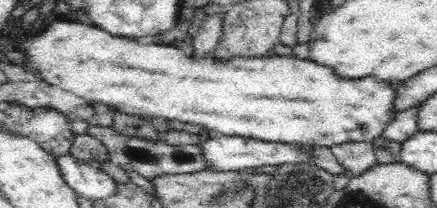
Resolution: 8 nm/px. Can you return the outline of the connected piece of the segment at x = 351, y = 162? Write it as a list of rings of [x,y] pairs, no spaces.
[[[347,142],[330,148],[349,177],[360,176],[377,165],[375,150],[369,142]]]

